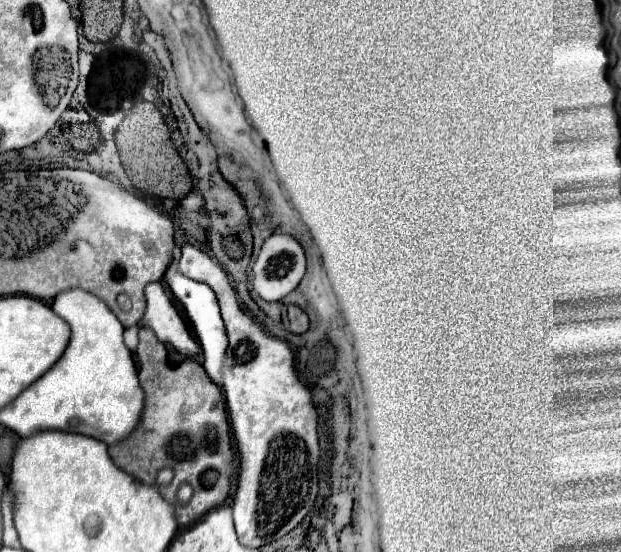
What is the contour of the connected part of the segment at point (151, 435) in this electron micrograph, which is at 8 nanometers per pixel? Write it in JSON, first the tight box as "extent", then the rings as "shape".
{"extent":[109,326,237,528],"shape":[[[143,326],[139,330],[139,382],[145,390],[145,408],[139,426],[123,442],[109,446],[109,456],[115,466],[131,474],[143,484],[153,486],[155,474],[161,468],[171,468],[175,478],[169,486],[161,486],[159,494],[175,506],[177,488],[187,482],[193,486],[193,498],[187,506],[175,508],[175,518],[181,528],[191,526],[215,506],[221,506],[229,492],[231,480],[237,474],[235,452],[231,442],[231,428],[227,418],[227,406],[221,388],[205,374],[197,360],[185,358],[173,368],[169,352],[163,342]]]}

